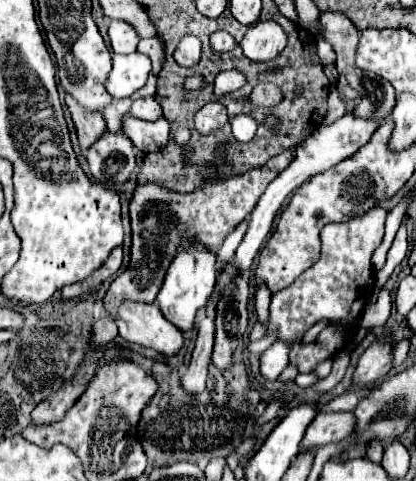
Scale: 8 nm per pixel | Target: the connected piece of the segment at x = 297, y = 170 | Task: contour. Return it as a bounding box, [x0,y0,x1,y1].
[235,113,379,273]

